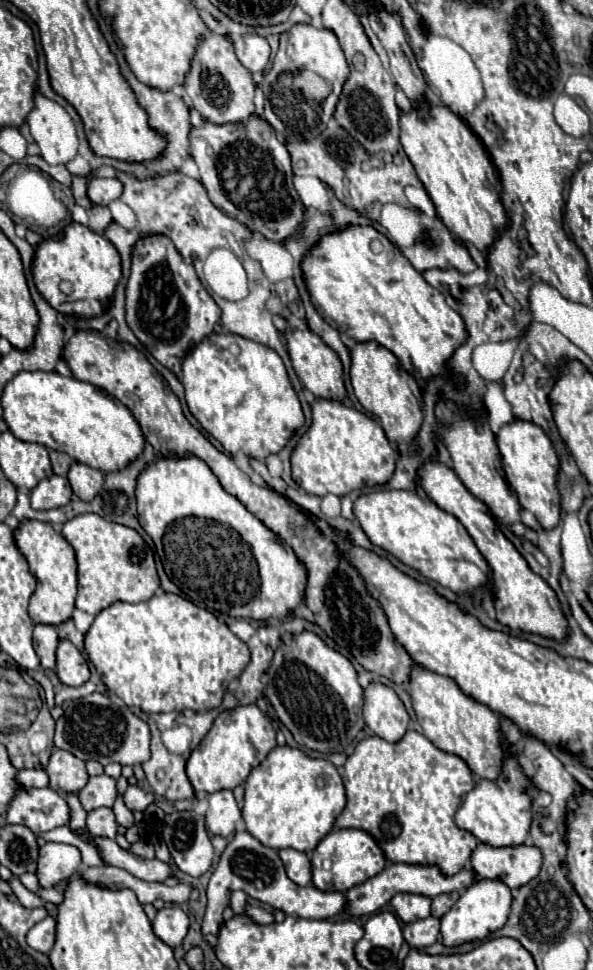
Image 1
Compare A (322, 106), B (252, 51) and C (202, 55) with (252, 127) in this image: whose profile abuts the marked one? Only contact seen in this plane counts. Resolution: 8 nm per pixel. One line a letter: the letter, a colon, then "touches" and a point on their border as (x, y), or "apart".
A: touches (275, 131)
B: apart
C: touches (228, 122)

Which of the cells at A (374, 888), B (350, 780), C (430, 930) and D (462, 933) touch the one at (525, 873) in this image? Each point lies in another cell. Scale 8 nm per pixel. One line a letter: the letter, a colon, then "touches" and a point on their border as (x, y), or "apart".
A: touches (473, 871)
B: touches (471, 853)
C: apart
D: touches (496, 879)

